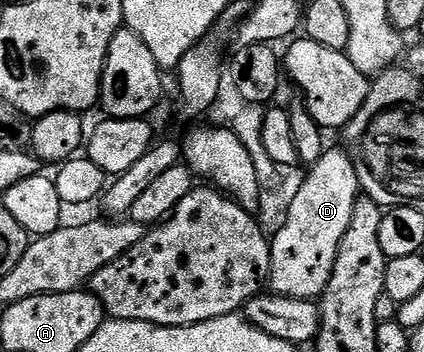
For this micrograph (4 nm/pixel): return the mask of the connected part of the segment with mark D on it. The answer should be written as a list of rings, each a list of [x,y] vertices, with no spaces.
[[[344,148],[325,149],[324,155],[312,166],[307,167],[306,173],[308,175],[305,176],[304,183],[297,188],[296,195],[293,196],[292,203],[284,214],[284,223],[281,224],[280,231],[276,235],[273,233],[270,238],[272,244],[270,290],[273,294],[281,294],[287,298],[316,300],[323,294],[334,272],[334,260],[338,256],[342,236],[346,236],[346,228],[350,228],[354,204],[356,199],[361,197],[362,187],[355,166]]]

